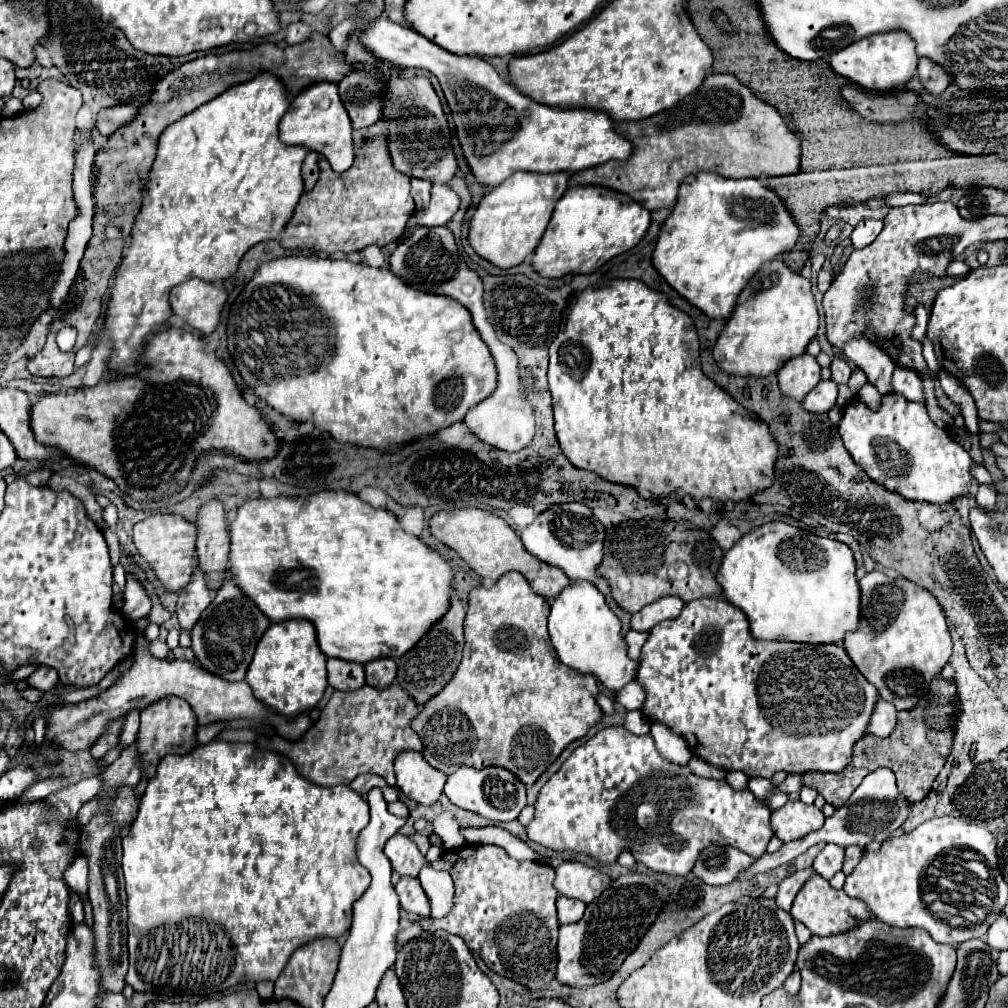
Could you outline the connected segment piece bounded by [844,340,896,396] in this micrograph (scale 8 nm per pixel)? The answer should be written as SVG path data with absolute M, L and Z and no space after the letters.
M850 340L848 346L844 346L844 356L860 370L864 370L868 382L876 386L882 396L894 392L892 374L896 364L884 350L876 348L876 344L868 344L868 340Z

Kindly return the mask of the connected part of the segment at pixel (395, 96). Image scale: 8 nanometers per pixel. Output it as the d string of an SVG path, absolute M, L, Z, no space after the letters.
M400 70L398 78L392 76L384 96L384 118L390 120L388 144L396 170L434 184L448 184L456 176L458 160L450 142L450 126L430 80L422 76L406 76L404 70Z

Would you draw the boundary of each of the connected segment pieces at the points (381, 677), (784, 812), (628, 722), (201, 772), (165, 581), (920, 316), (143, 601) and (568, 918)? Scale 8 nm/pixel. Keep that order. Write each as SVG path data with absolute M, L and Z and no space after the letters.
M376 658L366 668L366 684L372 684L374 688L386 688L396 678L396 662L394 658Z
M802 800L786 802L782 808L772 812L772 830L782 842L800 840L806 834L818 830L824 824L824 814L814 804L808 806Z
M638 710L636 712L626 712L624 716L624 728L634 732L634 734L648 734L650 732L650 724L648 720L644 720Z
M214 740L210 744L204 744L204 746L198 746L194 748L192 752L180 756L180 754L168 754L164 756L160 762L158 762L158 768L156 768L156 774L148 780L148 786L146 786L146 792L140 800L140 810L138 810L138 816L134 820L134 824L130 826L130 834L122 840L122 846L124 846L124 854L122 854L122 870L124 870L124 880L126 880L126 894L128 894L128 952L130 952L130 970L128 970L128 976L126 976L126 982L136 990L136 992L152 992L152 994L166 994L166 996L174 996L174 994L180 994L180 996L210 996L210 994L216 994L216 992L224 992L226 988L234 986L234 984L240 984L240 982L262 982L262 980L276 980L284 968L284 964L288 962L288 958L292 956L292 952L300 946L300 944L306 944L308 940L314 940L316 936L330 936L330 938L338 938L342 936L348 928L350 928L350 920L352 920L352 904L368 890L370 886L370 872L358 862L358 856L356 856L356 842L358 842L358 836L360 832L368 826L370 822L370 816L368 816L368 802L358 794L354 792L350 786L332 786L332 788L324 788L324 786L318 786L318 784L312 784L310 780L302 778L294 764L286 758L286 756L280 756L280 754L274 754L274 752L268 752L268 750L260 750L256 744L244 744L244 742L220 742L220 740Z
M152 514L152 518L146 518L134 526L134 546L138 554L148 562L164 590L178 592L188 584L196 558L196 528L192 528L192 522L186 522L176 514Z
M916 306L916 332L912 332L912 336L916 336L916 340L924 340L924 334L926 334L926 326L928 326L928 312L924 306Z
M128 576L126 580L126 590L124 590L124 606L122 606L122 616L130 622L138 620L138 618L146 618L150 612L150 600L144 592L144 588L132 578Z
M558 896L556 908L558 908L560 924L572 924L572 922L578 922L582 918L582 914L586 910L586 904L580 902L580 900L574 900L574 898Z

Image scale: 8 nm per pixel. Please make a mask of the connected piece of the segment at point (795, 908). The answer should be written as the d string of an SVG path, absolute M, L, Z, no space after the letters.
M818 874L810 876L804 882L804 886L800 888L800 892L794 898L790 914L794 920L800 920L816 936L828 936L828 934L832 936L836 932L846 932L848 928L854 928L856 924L860 924L860 920L866 920L872 916L868 912L868 908L862 904L862 900L848 896L844 890L832 888L830 882L820 878Z

